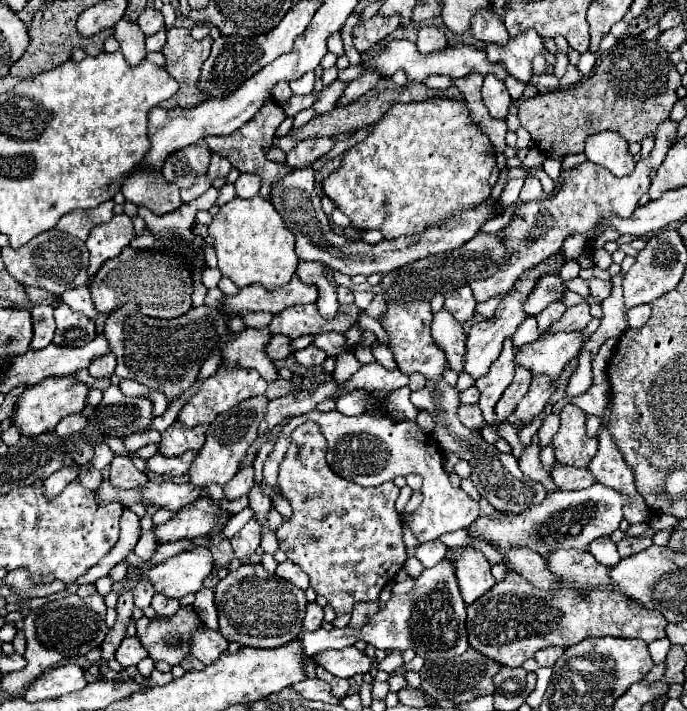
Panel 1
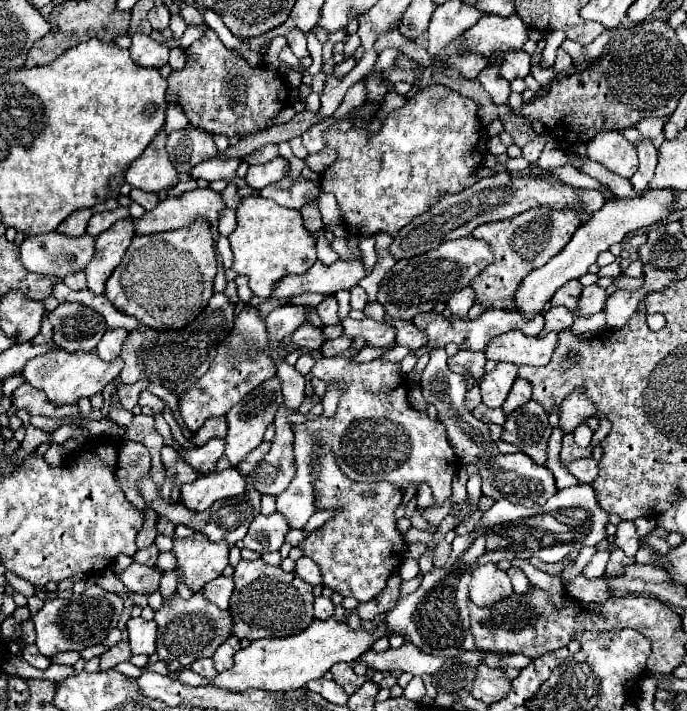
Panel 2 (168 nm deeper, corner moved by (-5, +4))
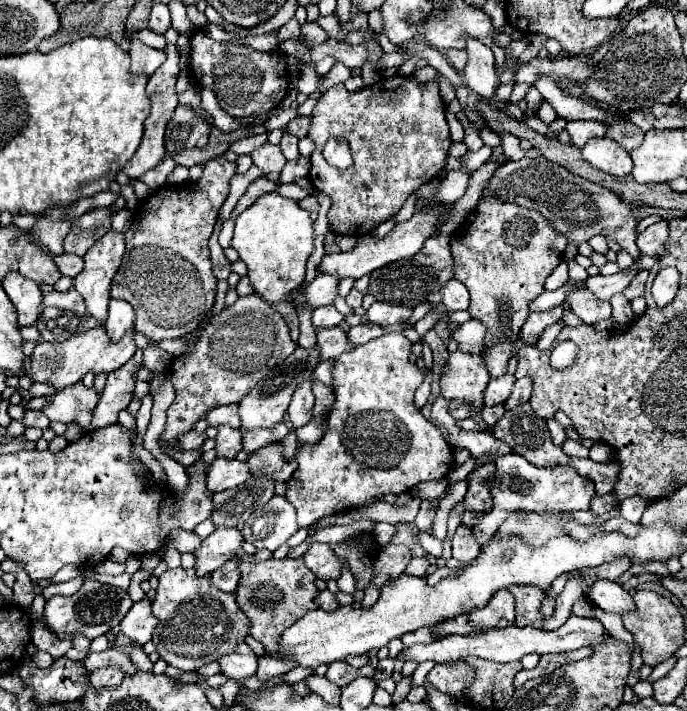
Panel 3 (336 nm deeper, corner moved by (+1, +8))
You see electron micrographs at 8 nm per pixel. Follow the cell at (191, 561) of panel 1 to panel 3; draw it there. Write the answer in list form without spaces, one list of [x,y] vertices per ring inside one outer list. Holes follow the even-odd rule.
[[[217,528],[213,534],[209,534],[193,552],[197,576],[205,576],[221,568],[229,556],[241,548],[241,542],[243,536],[237,528]]]

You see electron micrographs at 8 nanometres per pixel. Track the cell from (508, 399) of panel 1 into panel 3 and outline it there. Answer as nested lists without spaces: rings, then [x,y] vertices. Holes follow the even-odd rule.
[[[525,376],[525,378],[519,378],[519,380],[515,382],[513,392],[511,392],[511,396],[503,402],[503,406],[505,406],[505,410],[511,410],[511,408],[515,408],[517,404],[527,402],[529,396],[531,396],[531,380]]]

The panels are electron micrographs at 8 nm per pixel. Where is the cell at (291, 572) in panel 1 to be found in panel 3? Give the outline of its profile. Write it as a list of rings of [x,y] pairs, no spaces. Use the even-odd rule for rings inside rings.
[[[313,544],[305,552],[303,562],[321,580],[329,580],[329,578],[337,580],[341,574],[341,562],[337,560],[335,552],[327,544]]]

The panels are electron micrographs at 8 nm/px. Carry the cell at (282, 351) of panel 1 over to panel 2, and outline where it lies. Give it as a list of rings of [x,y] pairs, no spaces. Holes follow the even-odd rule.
[[[305,322],[303,326],[299,326],[295,332],[293,332],[293,336],[291,336],[291,342],[297,346],[297,348],[301,348],[301,350],[311,350],[311,352],[319,352],[319,348],[323,346],[323,340],[325,340],[325,336],[323,336],[323,328],[317,328],[317,326],[313,326],[311,322]]]

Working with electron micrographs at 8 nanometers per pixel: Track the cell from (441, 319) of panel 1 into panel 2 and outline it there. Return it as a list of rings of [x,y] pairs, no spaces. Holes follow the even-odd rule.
[[[461,350],[461,352],[457,352],[455,356],[451,356],[449,362],[463,366],[463,368],[467,370],[467,374],[469,374],[477,384],[479,384],[479,382],[483,380],[483,376],[485,376],[485,362],[487,362],[487,358],[483,356],[483,352],[467,352],[467,350]]]

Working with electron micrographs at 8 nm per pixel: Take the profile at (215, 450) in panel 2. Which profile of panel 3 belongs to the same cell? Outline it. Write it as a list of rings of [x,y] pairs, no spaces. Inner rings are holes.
[[[219,426],[217,438],[215,438],[215,450],[217,458],[235,458],[237,452],[241,452],[241,432],[233,430],[229,426]]]

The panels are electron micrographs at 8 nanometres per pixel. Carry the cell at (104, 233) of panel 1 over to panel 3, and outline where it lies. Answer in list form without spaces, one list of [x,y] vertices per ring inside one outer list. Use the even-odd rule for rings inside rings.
[[[109,230],[83,256],[85,268],[73,280],[73,286],[85,298],[87,310],[95,318],[105,320],[107,316],[107,304],[111,300],[109,286],[115,272],[119,270],[123,252],[125,252],[123,234]]]

